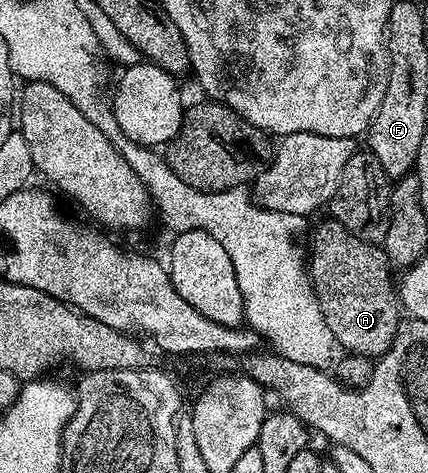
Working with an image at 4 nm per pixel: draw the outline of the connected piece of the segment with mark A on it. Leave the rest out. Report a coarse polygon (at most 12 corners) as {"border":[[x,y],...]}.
{"border":[[326,219],[306,270],[345,352],[388,352],[402,322],[379,244]]}

